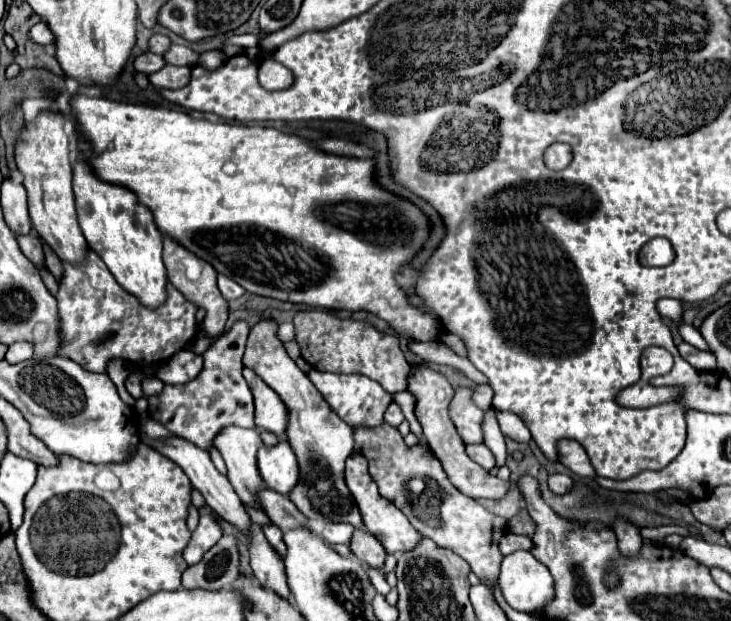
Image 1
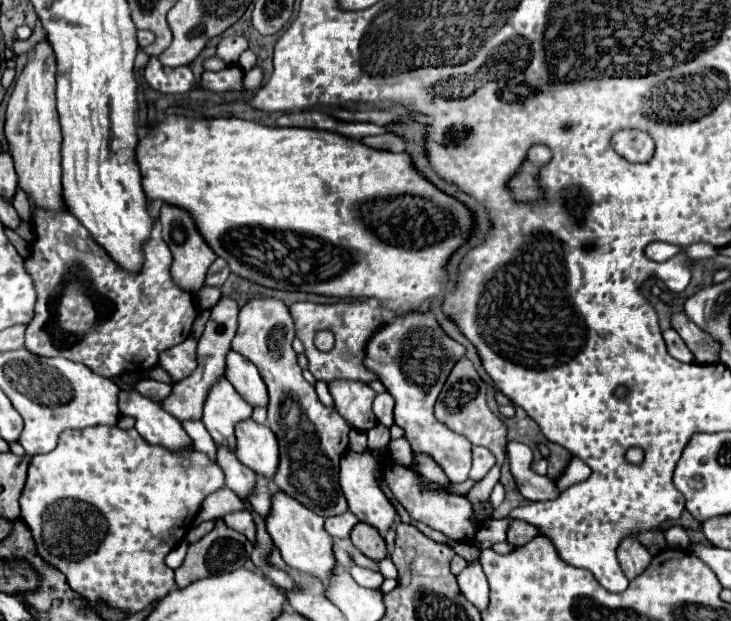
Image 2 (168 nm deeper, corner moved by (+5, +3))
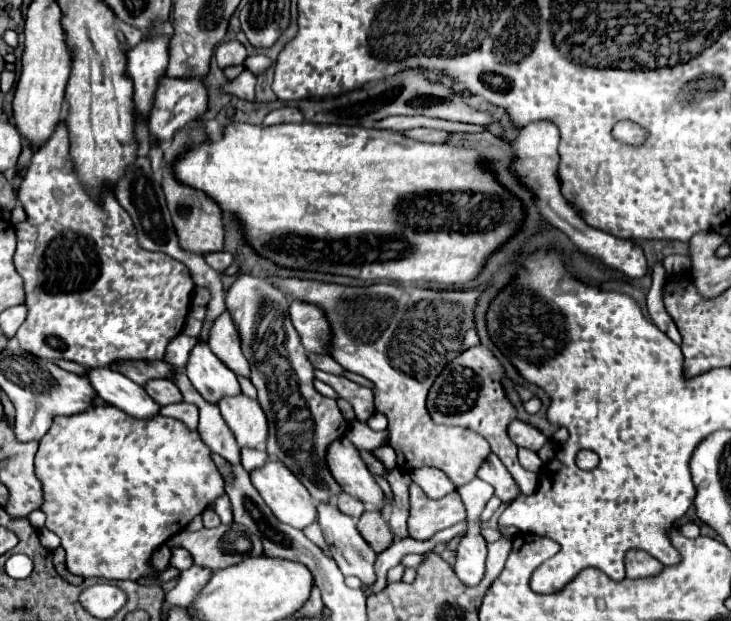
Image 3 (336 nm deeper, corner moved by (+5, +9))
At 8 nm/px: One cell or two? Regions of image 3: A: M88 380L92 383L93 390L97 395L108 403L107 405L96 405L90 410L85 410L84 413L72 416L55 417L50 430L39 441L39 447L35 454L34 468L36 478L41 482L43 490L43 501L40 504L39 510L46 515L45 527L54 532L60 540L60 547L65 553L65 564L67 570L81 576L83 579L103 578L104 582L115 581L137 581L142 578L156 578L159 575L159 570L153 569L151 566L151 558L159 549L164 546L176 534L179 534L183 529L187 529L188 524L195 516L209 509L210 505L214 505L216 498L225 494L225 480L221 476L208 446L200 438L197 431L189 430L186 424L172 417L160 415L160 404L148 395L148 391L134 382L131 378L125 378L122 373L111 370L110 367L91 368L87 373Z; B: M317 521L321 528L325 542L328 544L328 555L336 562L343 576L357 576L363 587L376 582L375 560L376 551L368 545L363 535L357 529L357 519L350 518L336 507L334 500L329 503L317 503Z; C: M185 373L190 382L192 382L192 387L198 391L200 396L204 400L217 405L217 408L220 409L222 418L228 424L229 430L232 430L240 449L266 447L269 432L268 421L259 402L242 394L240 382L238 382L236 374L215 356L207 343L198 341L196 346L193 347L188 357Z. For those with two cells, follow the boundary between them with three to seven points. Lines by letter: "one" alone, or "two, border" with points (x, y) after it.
A: two, border (108, 405), (114, 405), (125, 413), (139, 419), (147, 420), (159, 415)
B: one
C: two, border (241, 393), (234, 394), (231, 397), (224, 397), (217, 404)

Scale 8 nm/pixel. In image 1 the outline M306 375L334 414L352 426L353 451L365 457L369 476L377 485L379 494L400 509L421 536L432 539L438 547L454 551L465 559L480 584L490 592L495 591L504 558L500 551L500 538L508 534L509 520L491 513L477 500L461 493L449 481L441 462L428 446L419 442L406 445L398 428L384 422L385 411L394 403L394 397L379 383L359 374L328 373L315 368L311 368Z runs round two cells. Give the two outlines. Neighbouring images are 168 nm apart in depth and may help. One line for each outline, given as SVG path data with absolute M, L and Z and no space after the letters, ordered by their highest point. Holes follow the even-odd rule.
M311 368L306 375L309 377L310 383L317 387L322 399L329 403L334 414L349 426L375 427L377 424L381 424L384 422L387 407L394 403L392 393L387 393L379 383L373 379L364 378L363 375L328 373L315 368Z
M387 422L375 427L352 426L353 451L365 457L369 476L377 485L379 494L400 509L421 536L460 555L469 563L480 584L490 592L495 591L504 558L500 551L500 538L508 534L509 520L491 513L477 500L461 493L449 481L441 462L433 456L430 448L419 442L406 445L397 429Z

